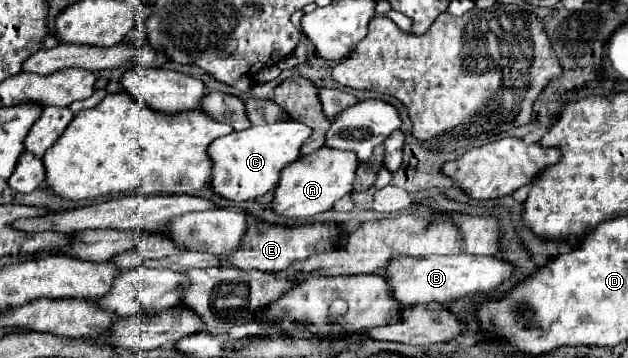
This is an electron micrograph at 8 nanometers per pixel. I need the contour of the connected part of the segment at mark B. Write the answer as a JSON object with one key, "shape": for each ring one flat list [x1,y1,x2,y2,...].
{"shape":[[428,255,428,257,396,257,386,267,386,277,390,279,396,301,402,309,424,303,450,303,476,293,496,291,502,283,506,283,516,267,502,257,484,257,484,255]]}

